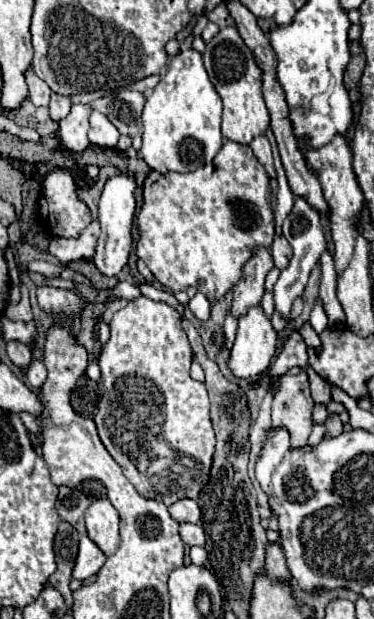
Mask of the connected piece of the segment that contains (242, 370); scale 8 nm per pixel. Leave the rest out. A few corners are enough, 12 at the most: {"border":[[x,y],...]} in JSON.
{"border":[[263,307],[239,317],[229,367],[249,379],[271,363],[277,331]]}

